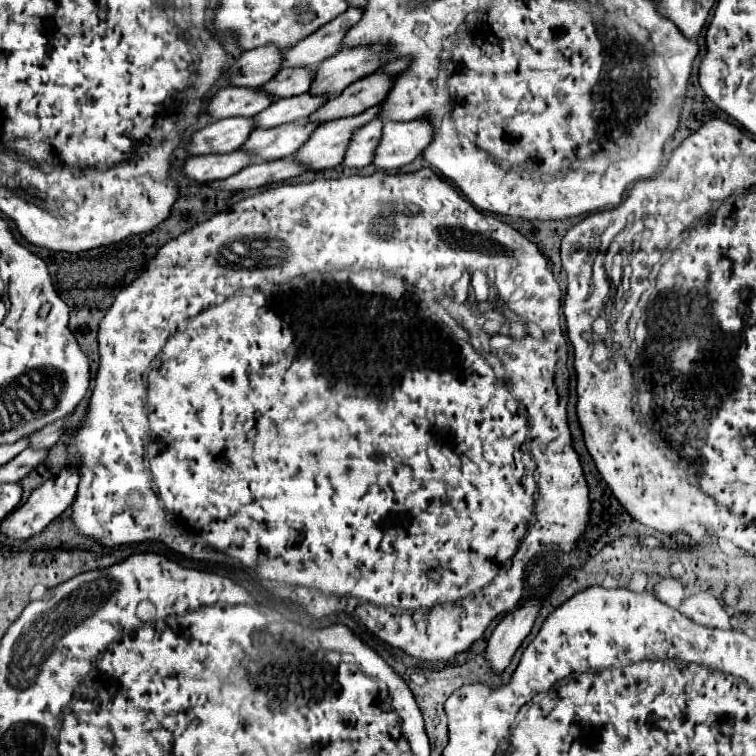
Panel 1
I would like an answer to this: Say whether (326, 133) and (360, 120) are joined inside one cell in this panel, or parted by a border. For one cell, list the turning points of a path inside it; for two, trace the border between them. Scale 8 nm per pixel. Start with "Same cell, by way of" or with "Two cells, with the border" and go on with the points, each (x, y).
Same cell, by way of (343, 127)

